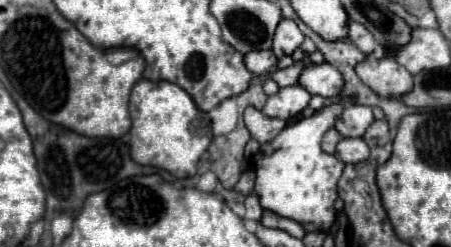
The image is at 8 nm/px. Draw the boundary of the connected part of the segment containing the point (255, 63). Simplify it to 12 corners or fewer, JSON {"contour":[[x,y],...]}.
{"contour":[[271,50],[245,54],[247,68],[263,76],[277,64]]}

